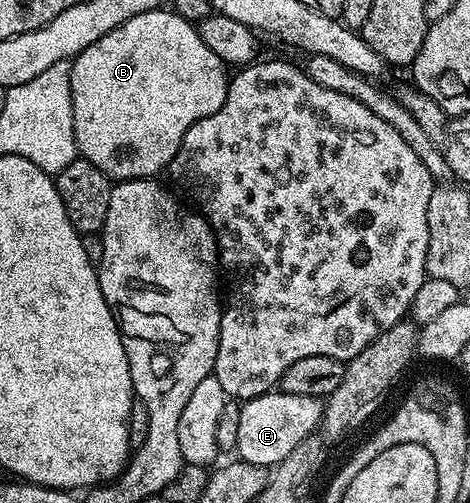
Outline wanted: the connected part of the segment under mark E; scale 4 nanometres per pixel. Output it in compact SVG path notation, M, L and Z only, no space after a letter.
M269 392L249 398L240 406L238 444L239 461L255 466L276 467L302 441L317 433L324 417L324 402L319 398Z

